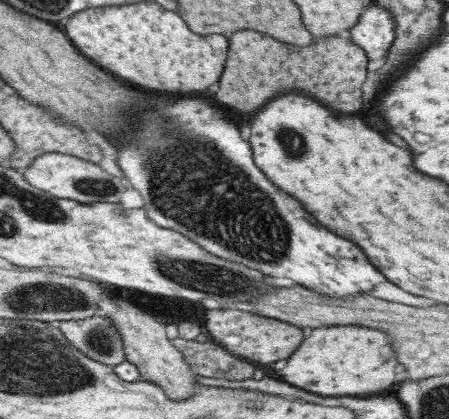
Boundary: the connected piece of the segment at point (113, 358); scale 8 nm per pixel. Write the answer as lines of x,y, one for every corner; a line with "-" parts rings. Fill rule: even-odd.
108,316
64,320
58,328
74,348
92,360
111,367
125,361
122,337

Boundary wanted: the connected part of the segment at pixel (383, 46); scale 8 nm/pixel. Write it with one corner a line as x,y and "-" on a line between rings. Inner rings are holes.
380,6
367,8
366,12
350,30
351,40
354,44
364,48
368,58
380,60
386,56
392,40
394,40
394,20
390,11
386,12

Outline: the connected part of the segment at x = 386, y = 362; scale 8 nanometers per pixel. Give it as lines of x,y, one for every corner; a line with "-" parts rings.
332,326
314,330
288,358
282,376
288,384
320,396
358,396
386,390
394,384
396,354
392,342
380,330
360,326

